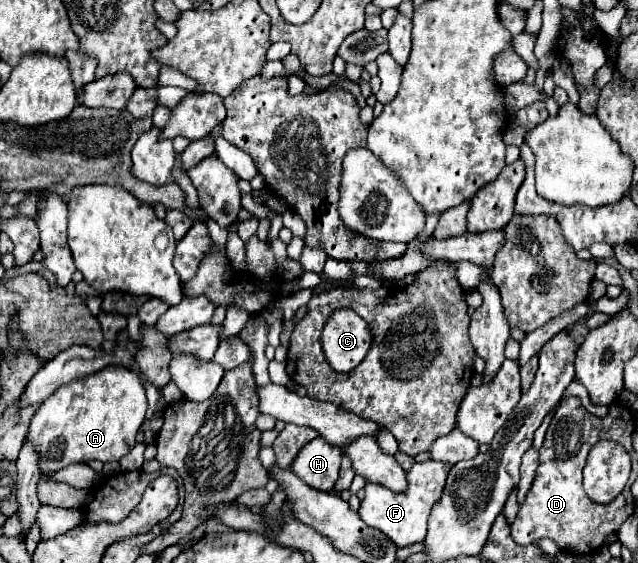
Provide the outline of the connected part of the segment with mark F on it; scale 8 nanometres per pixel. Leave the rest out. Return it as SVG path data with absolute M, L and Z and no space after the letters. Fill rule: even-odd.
M423 461L423 463L415 463L409 471L407 471L407 491L403 493L393 493L389 489L385 489L383 485L365 485L365 499L361 501L361 509L359 509L359 517L383 531L397 547L407 547L413 543L423 543L425 535L427 535L427 519L429 513L433 509L433 505L437 503L437 499L441 499L443 495L443 487L445 487L445 479L449 473L451 465L445 461Z

